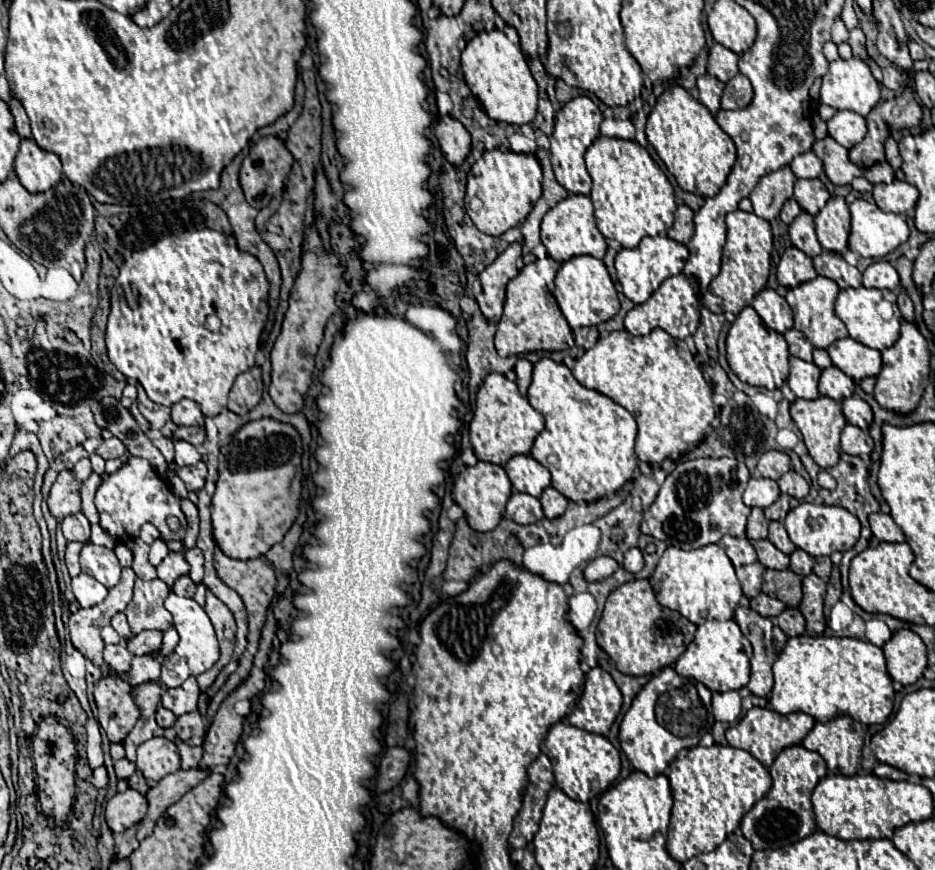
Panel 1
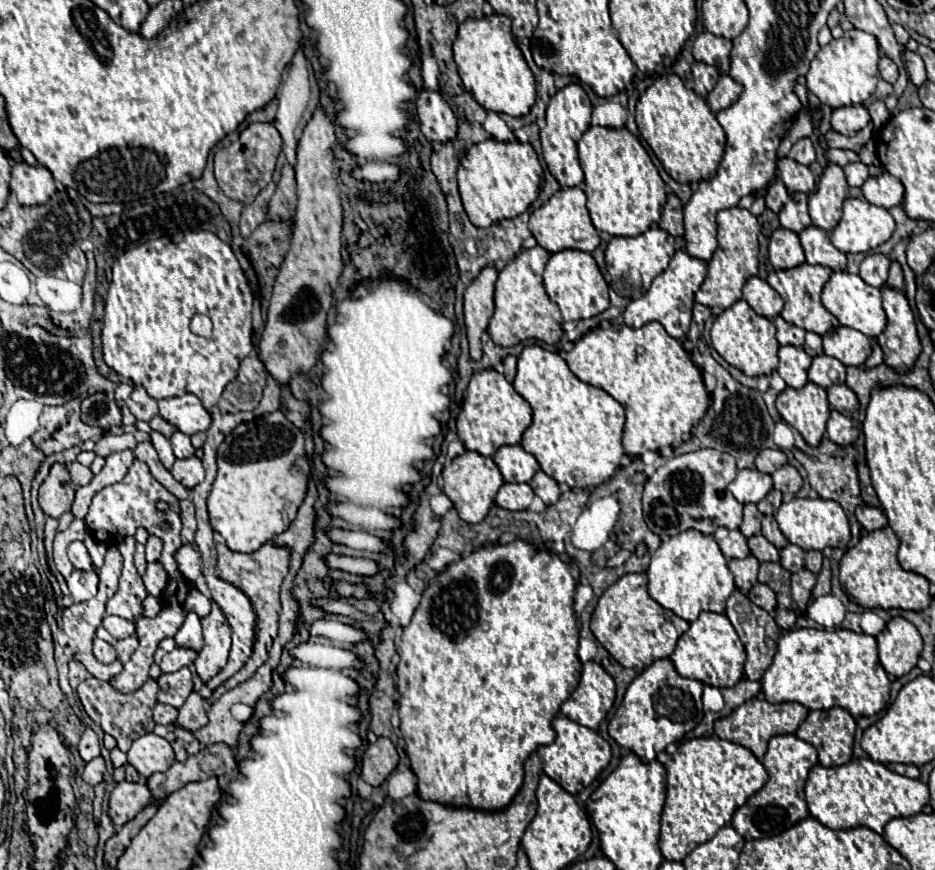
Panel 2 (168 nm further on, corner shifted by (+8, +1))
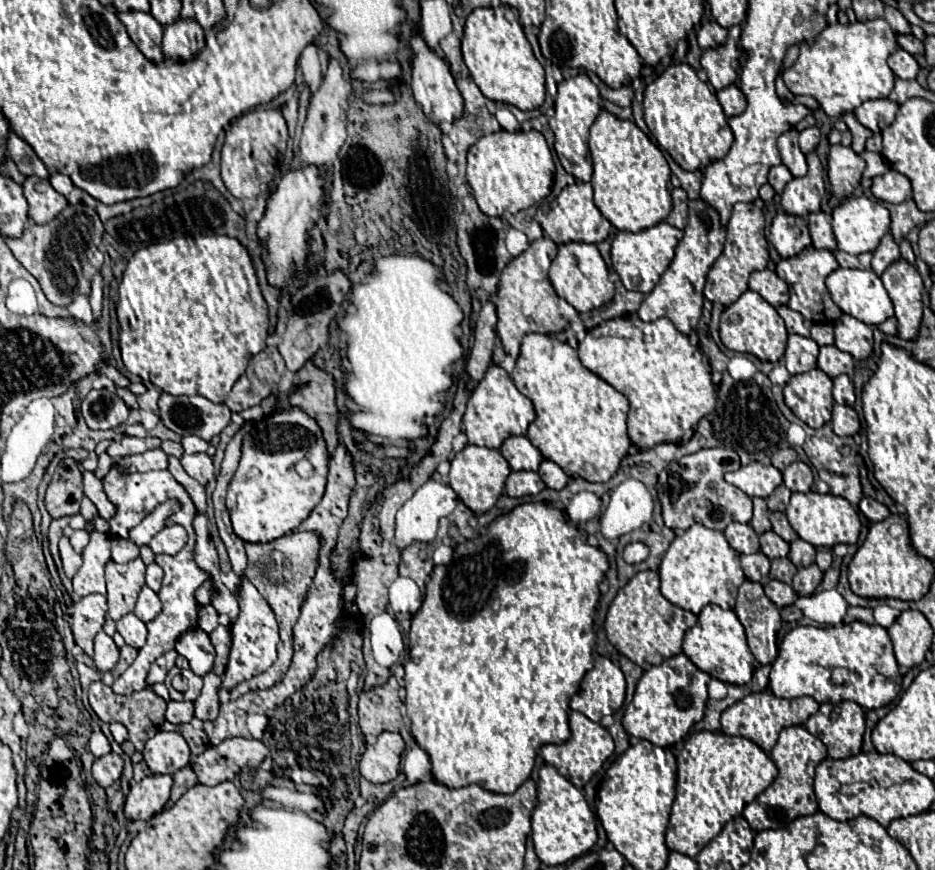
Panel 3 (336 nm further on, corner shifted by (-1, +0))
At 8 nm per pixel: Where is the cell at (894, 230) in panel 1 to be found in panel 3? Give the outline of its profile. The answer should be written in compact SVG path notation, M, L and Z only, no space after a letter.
M866 196L848 198L832 212L832 220L838 248L848 254L874 252L882 234L890 230L890 212L886 206Z

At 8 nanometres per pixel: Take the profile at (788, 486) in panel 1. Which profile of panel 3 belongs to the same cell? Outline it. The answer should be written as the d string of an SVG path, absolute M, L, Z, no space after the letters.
M794 462L784 468L784 486L790 492L810 492L812 488L812 470L804 462Z

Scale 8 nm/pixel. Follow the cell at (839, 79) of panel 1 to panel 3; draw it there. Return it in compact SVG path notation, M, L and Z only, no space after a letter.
M886 20L868 24L828 26L812 46L800 46L798 62L784 72L784 84L792 94L806 94L820 102L822 110L836 118L852 112L866 100L886 98L894 88L894 72L886 60L896 50L896 36Z

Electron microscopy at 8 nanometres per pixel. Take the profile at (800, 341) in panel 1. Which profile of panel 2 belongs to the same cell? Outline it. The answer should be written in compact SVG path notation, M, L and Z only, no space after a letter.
M781 315L773 317L773 323L777 327L777 341L779 345L803 345L805 341L805 329L793 325L793 323L787 323Z

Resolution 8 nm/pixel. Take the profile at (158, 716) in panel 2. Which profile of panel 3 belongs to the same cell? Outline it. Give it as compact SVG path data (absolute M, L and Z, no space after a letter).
M168 702L166 720L172 724L186 724L194 718L194 704L192 702Z

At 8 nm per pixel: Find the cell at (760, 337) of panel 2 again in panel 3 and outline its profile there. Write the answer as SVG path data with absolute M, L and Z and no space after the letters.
M744 292L720 316L720 340L728 350L752 354L762 362L778 362L786 350L786 326L778 312L756 292Z

